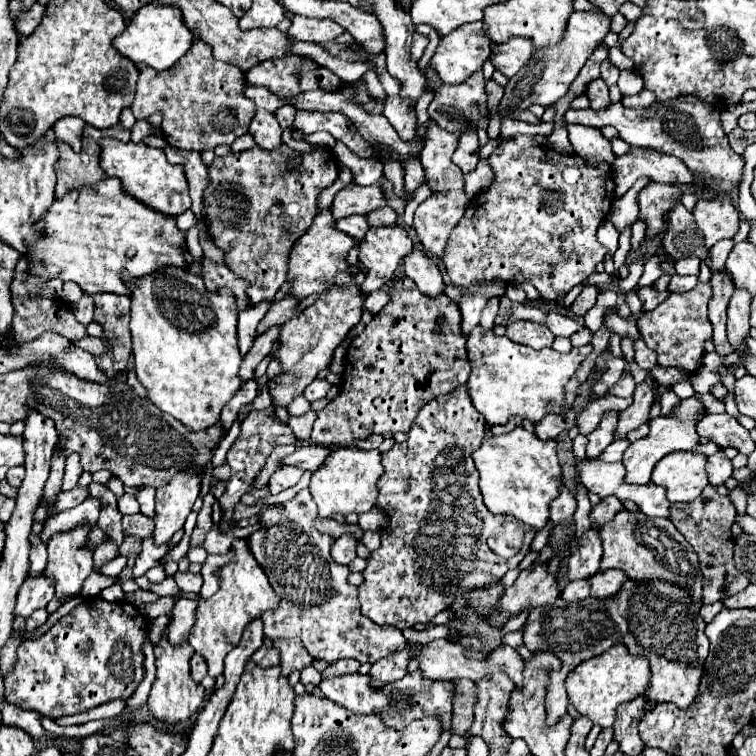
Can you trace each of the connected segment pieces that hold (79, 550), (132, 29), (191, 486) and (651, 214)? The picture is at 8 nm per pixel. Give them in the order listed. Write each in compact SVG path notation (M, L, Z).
M78 526L78 530L60 532L48 542L48 566L44 576L54 580L58 600L76 596L86 576L94 570L92 550L84 550L88 530L90 526Z
M148 4L134 14L124 34L116 38L114 46L122 56L130 58L134 64L144 64L154 70L168 70L194 46L196 38L198 36L184 24L182 10L178 6Z
M178 472L176 478L172 478L172 482L168 482L168 486L162 486L156 490L156 516L154 516L156 528L152 532L152 540L156 546L170 544L172 534L176 530L184 528L186 516L190 514L198 494L200 494L200 478L196 478L194 474L188 474L188 478L184 478L184 472Z
M648 182L648 186L638 194L638 220L646 222L646 238L654 240L666 222L666 214L680 204L682 190L676 184Z

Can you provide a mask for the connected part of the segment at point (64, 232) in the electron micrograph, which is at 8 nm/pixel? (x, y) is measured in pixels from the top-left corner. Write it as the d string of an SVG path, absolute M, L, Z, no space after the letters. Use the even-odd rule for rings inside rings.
M106 178L104 182L98 182L92 188L72 190L62 200L56 200L52 204L52 210L48 210L48 218L46 218L48 238L44 238L44 242L38 242L32 254L26 254L26 258L32 260L32 266L30 266L32 274L48 280L50 278L62 278L64 282L72 280L88 294L114 292L114 294L130 296L130 288L122 280L124 270L132 278L150 276L168 266L178 266L186 270L186 260L184 260L186 232L176 226L176 218L142 204L132 194L124 192L120 182L122 182L120 178Z

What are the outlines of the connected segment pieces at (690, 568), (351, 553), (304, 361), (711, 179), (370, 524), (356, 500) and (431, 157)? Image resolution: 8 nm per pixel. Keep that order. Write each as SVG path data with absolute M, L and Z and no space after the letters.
M622 510L612 522L602 526L600 538L604 544L604 558L600 570L624 570L636 582L654 578L668 580L686 590L696 602L702 602L704 576L698 566L698 556L692 550L690 542L676 530L676 526L672 526L668 518L650 518L642 512Z
M342 534L332 546L332 558L340 564L350 564L356 558L358 538L354 534Z
M344 274L338 278L336 286L331 288L322 300L316 300L308 306L300 316L288 320L280 334L280 348L276 350L276 358L280 362L280 374L268 380L268 392L272 398L272 406L286 408L296 396L304 392L304 388L316 378L316 374L326 368L332 360L334 348L346 338L348 330L360 322L363 301L360 296L358 284Z
M692 96L674 98L672 102L656 104L646 110L632 110L622 106L620 102L602 110L568 108L568 112L564 114L564 120L582 124L582 126L592 126L592 128L602 128L610 124L618 130L620 138L630 146L654 148L666 154L674 154L696 176L704 180L706 184L704 190L708 194L714 194L714 196L732 194L742 184L744 158L730 148L728 136L724 134L720 124L720 110L716 106L708 106L706 102L700 102L698 98L692 98Z
M372 508L368 514L360 516L360 526L364 530L374 530L374 532L382 532L388 524L389 518L379 508Z
M356 446L336 448L332 452L332 458L328 458L326 466L316 470L310 480L310 494L318 504L318 516L330 518L332 514L346 516L352 512L356 514L368 512L372 506L376 506L376 498L378 498L376 482L380 474L382 474L382 464L378 450L362 450Z
M428 120L422 136L420 162L426 172L426 182L432 192L464 190L464 172L452 162L452 154L458 146L458 138L438 128Z

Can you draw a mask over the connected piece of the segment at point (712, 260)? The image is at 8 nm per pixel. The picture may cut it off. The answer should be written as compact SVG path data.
M720 240L720 242L716 242L716 246L712 246L710 256L706 258L706 264L712 272L724 270L724 264L726 264L726 258L728 258L732 246L734 246L732 240Z

